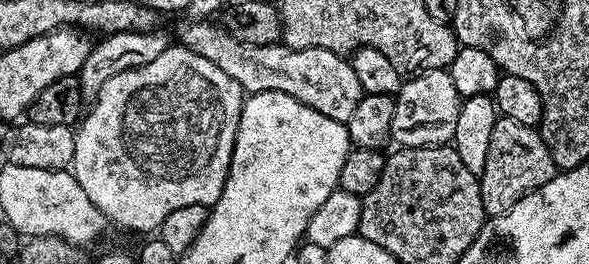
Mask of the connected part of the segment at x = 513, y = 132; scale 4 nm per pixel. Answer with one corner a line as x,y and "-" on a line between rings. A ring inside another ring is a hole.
498,118
492,125
492,138
488,141
488,159
479,178
480,193
487,216
503,215
520,197
534,191
540,185
552,181
560,168
552,161
552,153
542,140
538,127
520,125
520,121

